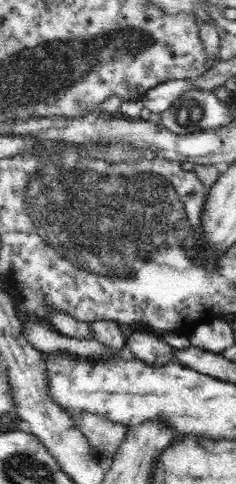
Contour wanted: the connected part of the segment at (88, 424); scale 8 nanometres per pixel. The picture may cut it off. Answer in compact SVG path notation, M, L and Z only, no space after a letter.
M67 409L67 411L71 413L73 423L83 431L83 435L89 437L91 445L107 447L107 451L117 451L127 431L123 423L117 423L101 413L91 413L81 409Z

